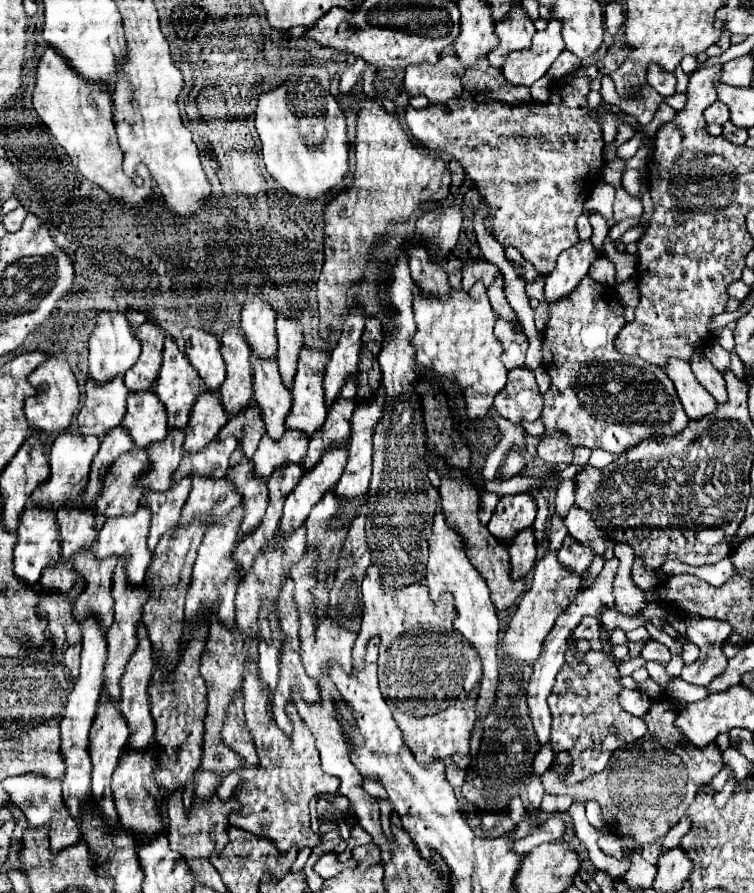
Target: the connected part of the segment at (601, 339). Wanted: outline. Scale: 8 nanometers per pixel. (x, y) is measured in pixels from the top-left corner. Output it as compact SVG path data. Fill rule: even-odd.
M589 275L567 297L549 303L543 367L551 377L551 387L543 395L545 407L541 413L547 433L563 431L571 437L573 445L623 453L643 441L643 437L669 435L687 427L689 419L683 413L683 405L679 405L671 379L665 373L651 373L653 369L645 361L623 357L613 349L613 339L623 325L623 305L615 293L605 293L605 287ZM605 363L609 367L601 367ZM619 365L625 365L625 375L611 371ZM619 385L625 387L625 399L609 399L611 393L617 393Z

